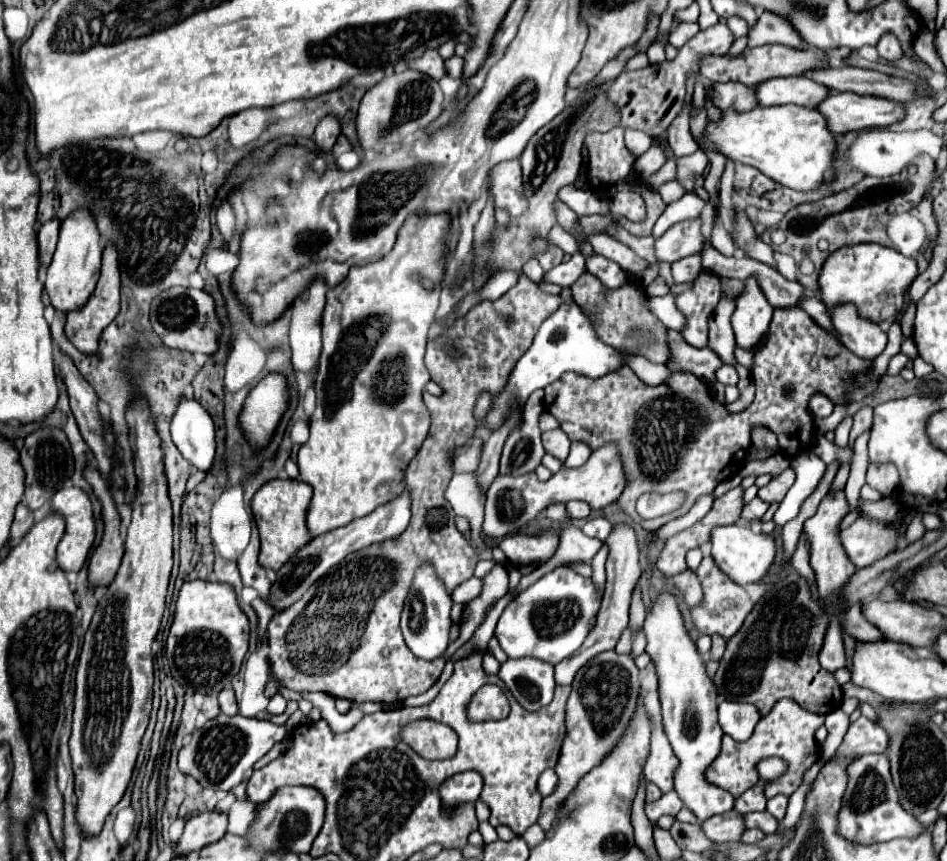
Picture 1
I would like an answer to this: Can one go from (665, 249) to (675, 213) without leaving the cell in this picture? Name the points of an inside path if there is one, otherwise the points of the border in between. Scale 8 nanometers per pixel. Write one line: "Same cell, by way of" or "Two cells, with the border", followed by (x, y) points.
Two cells, with the border (655, 240), (659, 239), (670, 227), (678, 223), (695, 221), (700, 218)

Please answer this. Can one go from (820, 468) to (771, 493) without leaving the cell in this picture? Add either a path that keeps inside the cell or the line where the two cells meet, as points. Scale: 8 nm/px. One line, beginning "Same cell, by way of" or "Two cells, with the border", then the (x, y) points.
Two cells, with the border (780, 504), (786, 493), (790, 490), (790, 487), (795, 483), (795, 471), (791, 467)

